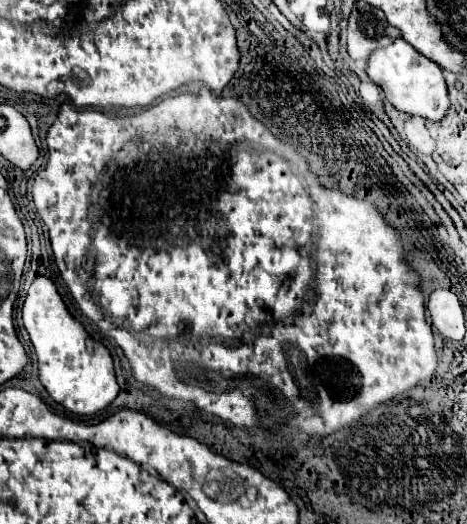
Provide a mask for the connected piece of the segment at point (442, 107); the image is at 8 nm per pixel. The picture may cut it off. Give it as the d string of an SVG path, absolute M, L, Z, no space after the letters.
M395 39L389 47L375 49L369 55L367 63L367 75L373 83L377 83L383 91L389 103L409 115L419 115L429 121L439 121L445 117L449 109L449 97L447 97L447 85L441 73L441 67L421 55L415 47L411 47L405 39Z

